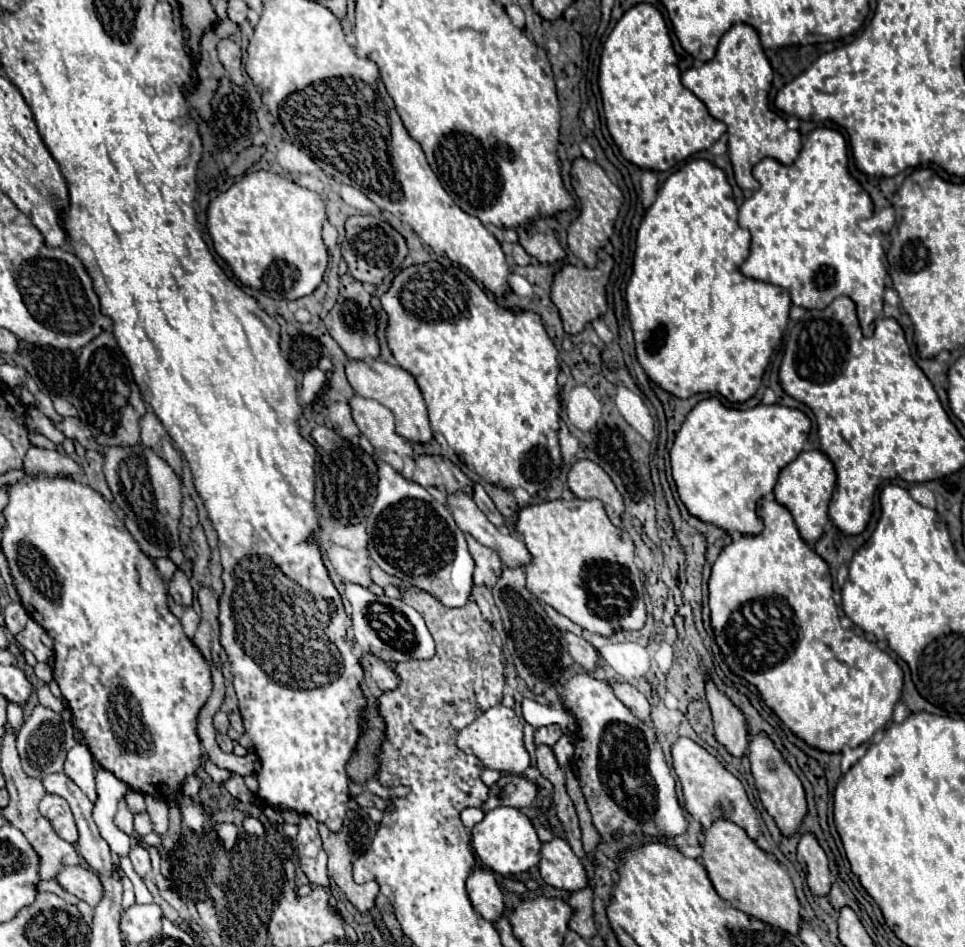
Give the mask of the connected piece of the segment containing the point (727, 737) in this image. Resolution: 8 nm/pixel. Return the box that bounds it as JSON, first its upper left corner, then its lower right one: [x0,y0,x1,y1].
[704,674,748,756]

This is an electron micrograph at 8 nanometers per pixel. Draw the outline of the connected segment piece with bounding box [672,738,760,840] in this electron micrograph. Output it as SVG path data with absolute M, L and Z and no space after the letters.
M678 738L672 746L672 758L674 758L676 776L682 782L686 810L692 814L694 820L698 820L704 826L704 830L708 830L714 820L724 818L744 828L752 840L760 836L760 822L744 792L742 782L732 772L728 772L716 760L716 756L712 756L708 750L704 750L700 744L696 744L690 738Z

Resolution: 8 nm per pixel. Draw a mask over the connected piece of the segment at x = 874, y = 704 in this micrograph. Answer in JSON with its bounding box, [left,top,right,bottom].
[708,498,904,752]

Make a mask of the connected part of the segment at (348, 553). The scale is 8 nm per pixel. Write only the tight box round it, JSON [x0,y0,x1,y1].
[328,544,372,588]

